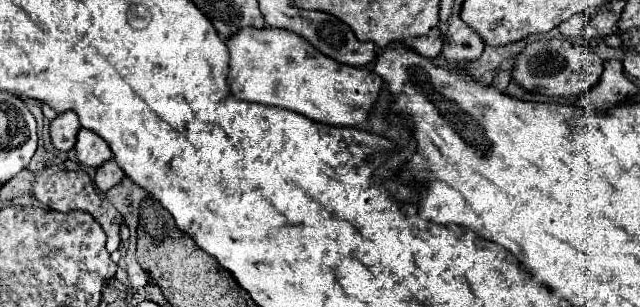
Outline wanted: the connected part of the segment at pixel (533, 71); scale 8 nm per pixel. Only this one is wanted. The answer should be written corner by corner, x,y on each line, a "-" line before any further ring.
541,39
527,45
519,55
513,69
513,77
527,91
537,91
543,95
579,95
591,89
603,73
603,61
583,45
571,45
559,39

